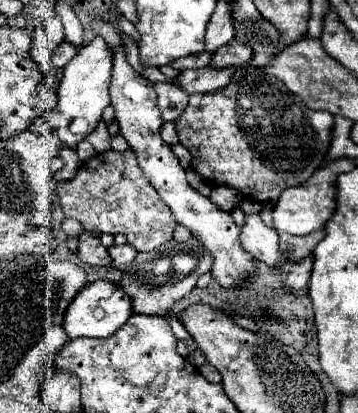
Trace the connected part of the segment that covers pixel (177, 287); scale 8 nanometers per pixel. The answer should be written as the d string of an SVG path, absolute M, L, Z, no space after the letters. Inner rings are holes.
M193 234L191 240L185 240L185 242L171 240L159 246L159 250L137 254L131 268L123 272L123 280L119 282L119 288L131 296L135 314L153 314L153 316L167 318L177 340L185 342L189 350L195 350L197 344L193 342L185 326L177 318L169 316L167 310L175 304L175 300L189 294L195 288L197 278L205 272L211 272L211 252L203 252L203 244L199 244L199 240L195 240L195 234Z

